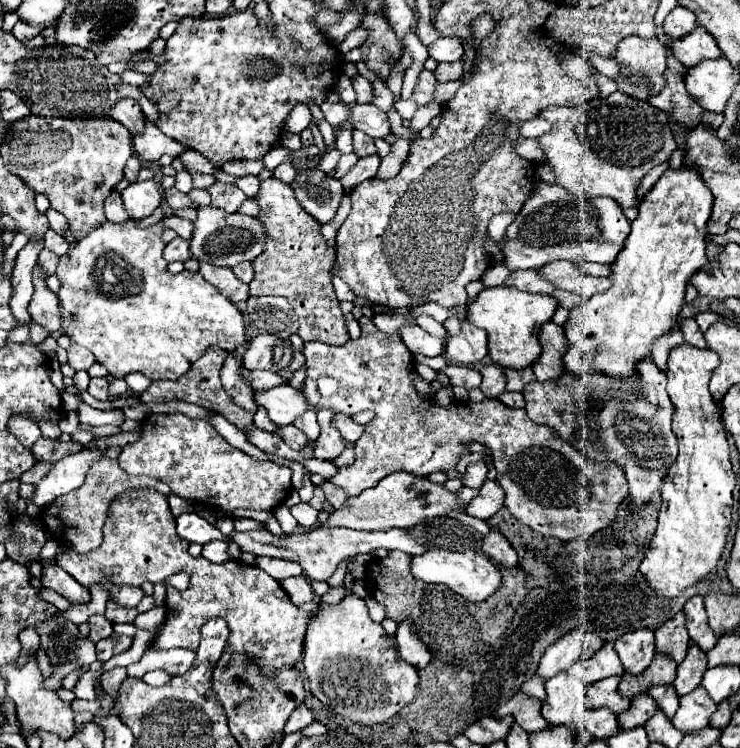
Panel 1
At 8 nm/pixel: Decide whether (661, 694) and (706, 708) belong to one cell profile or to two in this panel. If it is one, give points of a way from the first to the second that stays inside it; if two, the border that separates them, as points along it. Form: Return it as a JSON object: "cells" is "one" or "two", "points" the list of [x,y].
{"cells":"two","points":[[672,721],[672,718],[674,718],[679,708],[679,697]]}

